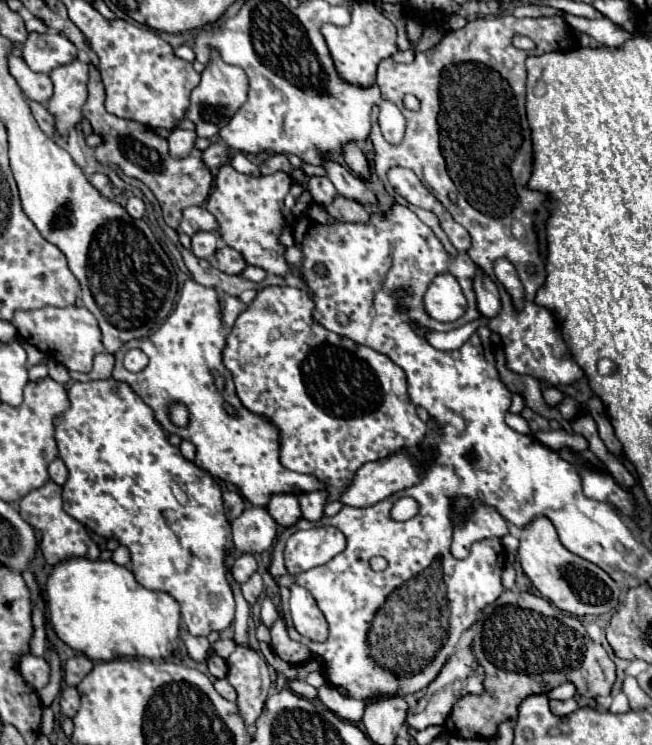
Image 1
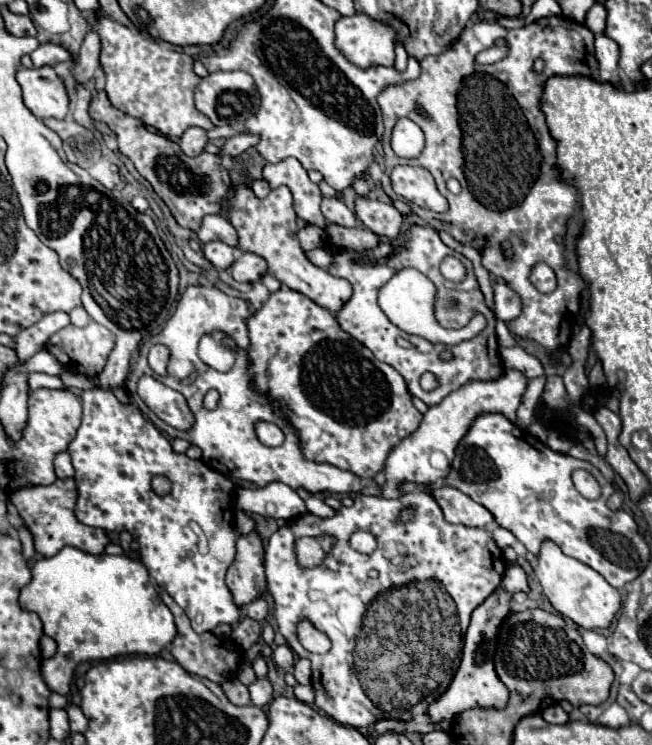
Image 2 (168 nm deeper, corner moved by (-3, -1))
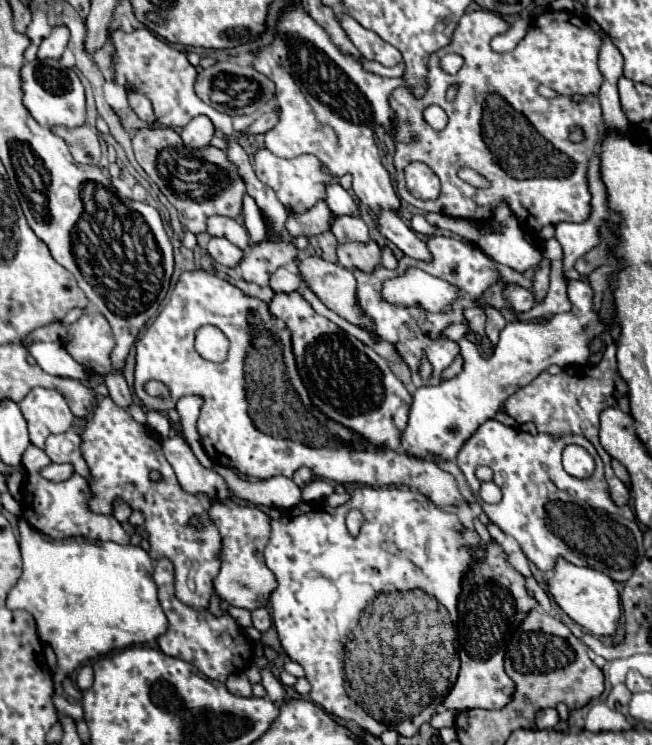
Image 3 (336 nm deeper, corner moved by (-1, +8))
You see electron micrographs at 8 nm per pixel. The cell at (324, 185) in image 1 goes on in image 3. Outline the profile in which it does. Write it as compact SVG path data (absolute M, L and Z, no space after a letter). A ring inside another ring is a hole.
M333 216L333 226L331 232L335 234L337 242L349 242L349 240L359 240L359 242L369 242L369 232L367 224L359 216Z

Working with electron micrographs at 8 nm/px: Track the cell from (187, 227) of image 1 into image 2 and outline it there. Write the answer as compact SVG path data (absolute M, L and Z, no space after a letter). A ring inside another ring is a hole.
M207 215L201 229L197 231L197 237L201 243L223 241L231 247L237 247L237 231L223 215Z

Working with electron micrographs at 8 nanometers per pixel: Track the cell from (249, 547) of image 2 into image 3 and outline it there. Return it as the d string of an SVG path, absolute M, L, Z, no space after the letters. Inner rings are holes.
M233 500L215 502L209 510L209 516L217 524L223 538L221 570L217 578L213 580L217 594L227 604L239 606L245 610L255 610L259 606L265 606L269 600L269 594L277 586L273 572L265 566L265 560L263 560L263 548L267 546L269 534L271 534L271 526L269 526L271 518L257 506L239 504Z

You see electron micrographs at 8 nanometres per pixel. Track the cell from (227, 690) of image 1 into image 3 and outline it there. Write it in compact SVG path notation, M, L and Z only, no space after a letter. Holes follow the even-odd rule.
M237 672L237 674L231 674L225 682L227 690L235 696L251 696L251 684L247 680L247 676L243 672Z

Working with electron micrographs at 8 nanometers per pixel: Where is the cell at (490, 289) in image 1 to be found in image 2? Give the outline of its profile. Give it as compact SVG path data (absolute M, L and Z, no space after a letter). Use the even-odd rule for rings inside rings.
M495 283L495 317L509 323L521 315L521 299L507 283Z

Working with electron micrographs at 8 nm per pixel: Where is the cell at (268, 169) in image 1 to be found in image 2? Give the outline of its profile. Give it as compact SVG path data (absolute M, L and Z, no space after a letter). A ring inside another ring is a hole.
M287 157L281 163L267 163L263 167L263 179L269 187L287 185L293 193L293 209L297 217L311 225L325 227L321 213L321 191L315 183L311 183L307 171L295 157Z

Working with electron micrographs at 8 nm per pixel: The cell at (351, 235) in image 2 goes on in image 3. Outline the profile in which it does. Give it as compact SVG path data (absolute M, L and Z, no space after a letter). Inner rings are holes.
M375 240L363 242L345 242L337 244L339 264L345 268L361 268L361 270L375 270L381 264L381 250Z

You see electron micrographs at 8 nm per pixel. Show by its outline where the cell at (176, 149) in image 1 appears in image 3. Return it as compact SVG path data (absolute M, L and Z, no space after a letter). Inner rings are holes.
M197 116L193 118L183 130L181 130L181 138L185 142L185 146L189 148L203 148L211 142L215 134L215 128L211 124L211 120L207 116Z

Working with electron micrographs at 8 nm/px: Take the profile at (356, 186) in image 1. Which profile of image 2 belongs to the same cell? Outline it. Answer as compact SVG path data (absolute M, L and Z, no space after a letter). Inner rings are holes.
M361 197L355 201L355 213L359 221L381 239L395 241L399 237L403 215L393 205L381 201L369 201L367 197Z

